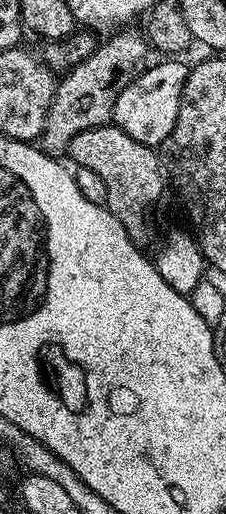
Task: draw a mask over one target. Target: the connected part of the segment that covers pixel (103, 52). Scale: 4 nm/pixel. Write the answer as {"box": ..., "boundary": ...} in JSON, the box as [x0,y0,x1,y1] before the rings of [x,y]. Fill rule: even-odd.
{"box":[41,28,149,159],"boundary":[[[131,28],[112,33],[108,42],[100,41],[89,57],[58,79],[41,139],[41,149],[50,158],[62,159],[70,151],[73,136],[89,128],[108,125],[115,116],[117,96],[121,96],[127,85],[148,65],[149,43],[146,37],[140,31],[138,34],[127,29]]]}

